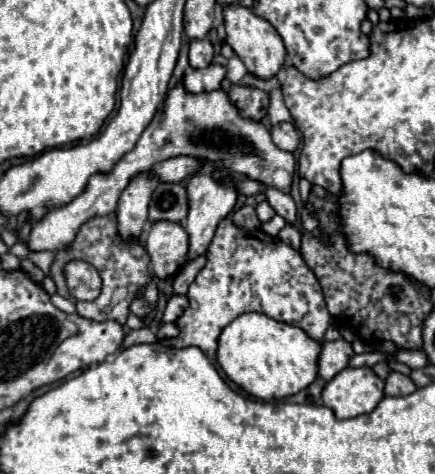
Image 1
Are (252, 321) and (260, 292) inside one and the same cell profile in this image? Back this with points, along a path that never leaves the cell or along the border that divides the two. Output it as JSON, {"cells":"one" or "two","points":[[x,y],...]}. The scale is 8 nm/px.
{"cells":"two","points":[[218,341],[222,330],[240,314],[244,314],[244,312],[262,312],[262,314],[271,316],[274,320],[293,324]]}

